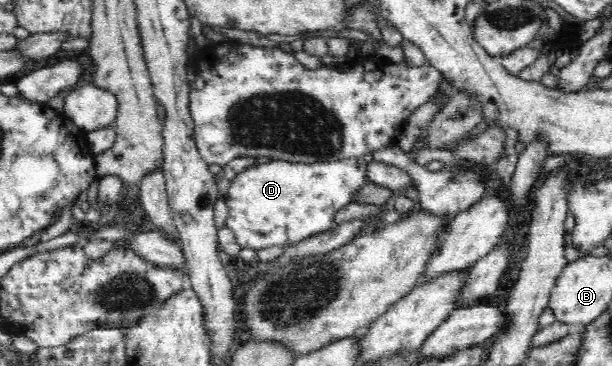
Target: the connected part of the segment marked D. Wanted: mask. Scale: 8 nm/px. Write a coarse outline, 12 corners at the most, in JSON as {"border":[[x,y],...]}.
{"border":[[363,157],[238,172],[225,226],[242,248],[334,228]]}

